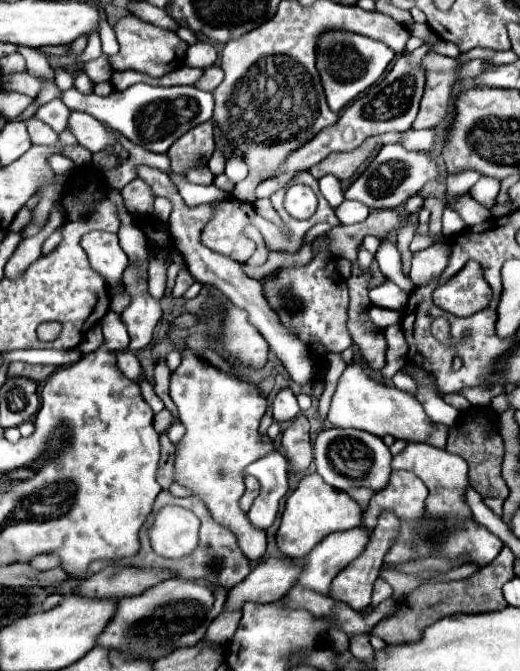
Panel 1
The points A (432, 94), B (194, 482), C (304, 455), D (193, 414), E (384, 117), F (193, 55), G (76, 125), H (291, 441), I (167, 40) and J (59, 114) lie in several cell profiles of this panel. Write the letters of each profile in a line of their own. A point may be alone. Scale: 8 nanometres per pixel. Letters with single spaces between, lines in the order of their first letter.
A
B D
C H
E
F
G
I
J

